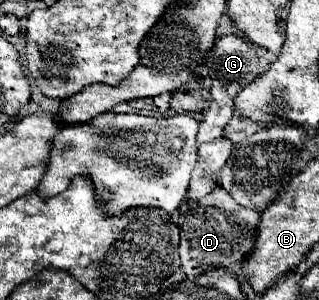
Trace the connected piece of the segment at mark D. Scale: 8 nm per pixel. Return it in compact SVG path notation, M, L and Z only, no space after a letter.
M221 186L201 200L185 200L179 212L173 214L173 222L181 230L179 256L187 278L197 278L221 266L227 270L241 270L243 262L255 248L261 214L263 210L259 208L245 208L237 204Z

